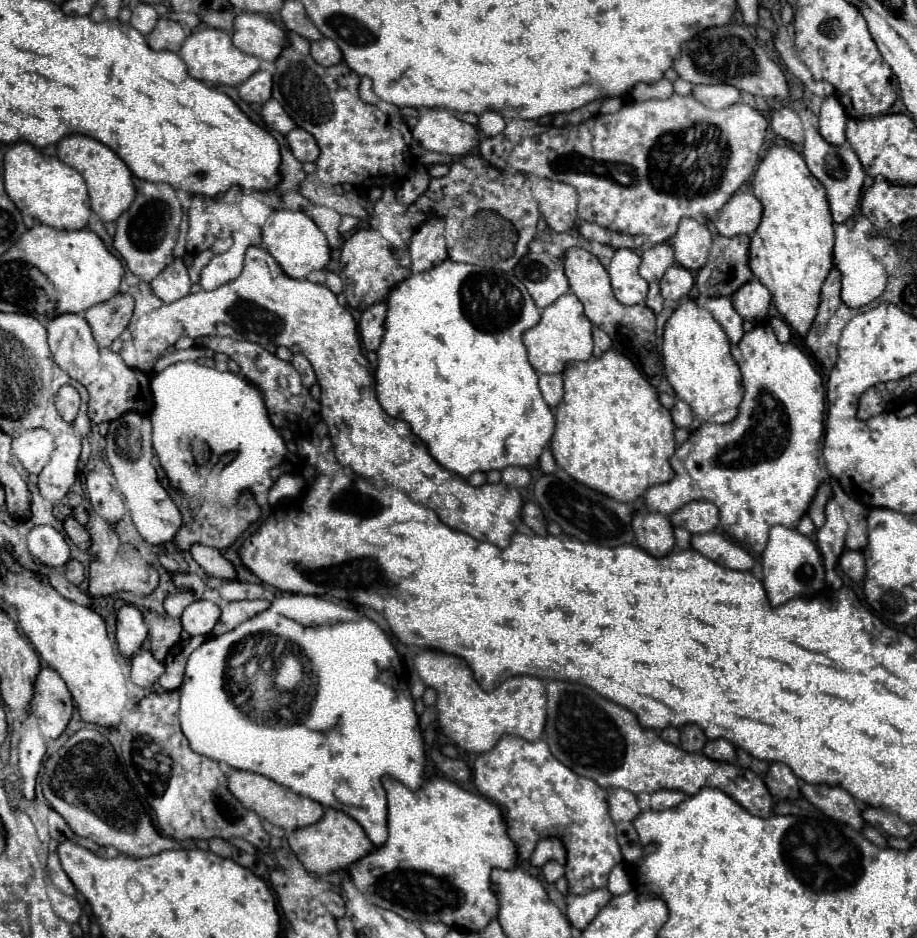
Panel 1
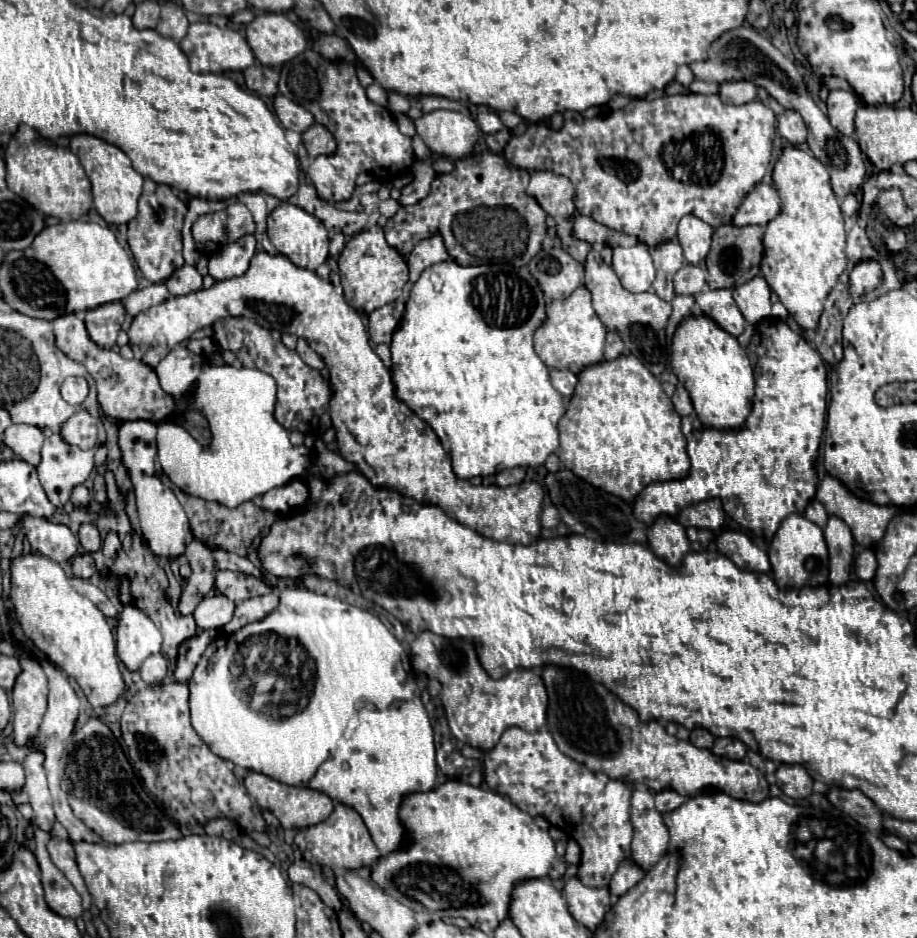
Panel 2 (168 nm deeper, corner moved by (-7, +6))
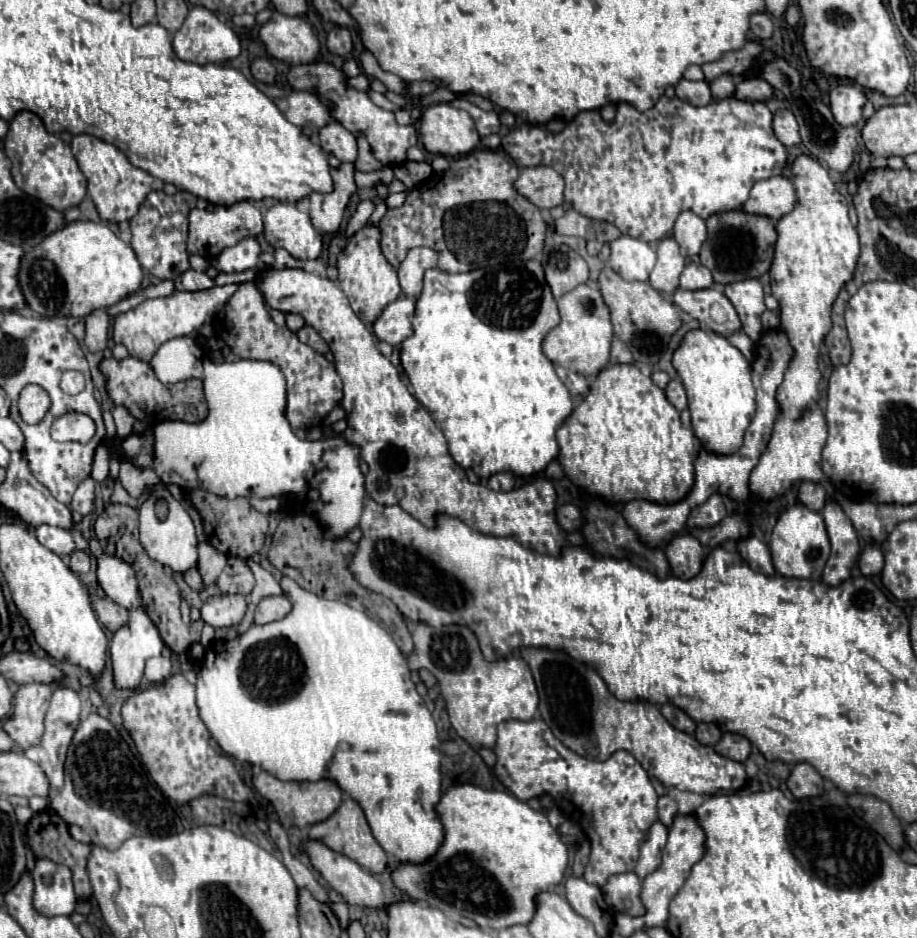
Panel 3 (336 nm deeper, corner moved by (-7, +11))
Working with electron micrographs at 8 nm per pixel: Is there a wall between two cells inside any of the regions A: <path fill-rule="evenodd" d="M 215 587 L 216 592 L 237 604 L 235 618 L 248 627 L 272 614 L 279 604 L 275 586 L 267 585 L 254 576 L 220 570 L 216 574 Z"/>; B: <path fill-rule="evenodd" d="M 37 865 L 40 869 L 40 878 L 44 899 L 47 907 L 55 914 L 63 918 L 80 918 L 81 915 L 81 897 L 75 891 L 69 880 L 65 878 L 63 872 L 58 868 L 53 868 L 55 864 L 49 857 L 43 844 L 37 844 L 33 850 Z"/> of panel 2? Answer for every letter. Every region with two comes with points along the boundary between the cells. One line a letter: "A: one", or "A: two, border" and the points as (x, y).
A: two, border (274, 591), (248, 597), (237, 604)
B: one

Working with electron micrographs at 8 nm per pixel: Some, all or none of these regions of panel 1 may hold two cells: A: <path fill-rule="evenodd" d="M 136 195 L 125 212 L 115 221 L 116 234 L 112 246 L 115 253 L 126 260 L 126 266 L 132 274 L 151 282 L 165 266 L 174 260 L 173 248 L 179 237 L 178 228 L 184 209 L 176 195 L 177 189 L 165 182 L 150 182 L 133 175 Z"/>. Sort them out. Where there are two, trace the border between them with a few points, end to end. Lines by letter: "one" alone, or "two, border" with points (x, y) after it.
A: one

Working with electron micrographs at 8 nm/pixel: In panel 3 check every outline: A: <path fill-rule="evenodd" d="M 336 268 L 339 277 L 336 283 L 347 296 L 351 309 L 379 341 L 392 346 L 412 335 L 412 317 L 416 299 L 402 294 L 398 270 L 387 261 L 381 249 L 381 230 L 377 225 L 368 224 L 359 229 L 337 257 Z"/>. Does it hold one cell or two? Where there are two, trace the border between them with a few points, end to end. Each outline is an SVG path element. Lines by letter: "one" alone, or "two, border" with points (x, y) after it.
A: two, border (402, 294), (392, 300), (380, 312), (371, 326)

